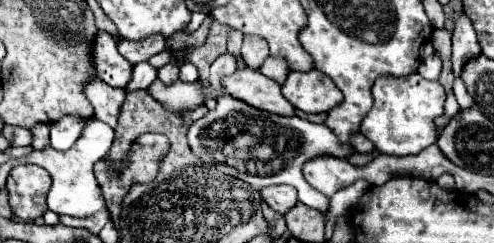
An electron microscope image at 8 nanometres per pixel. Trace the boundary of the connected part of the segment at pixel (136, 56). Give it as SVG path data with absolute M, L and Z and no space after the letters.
M154 33L142 41L128 41L128 39L118 41L118 53L124 59L132 61L132 65L148 61L148 57L160 53L162 49L166 49L166 37L160 33Z

